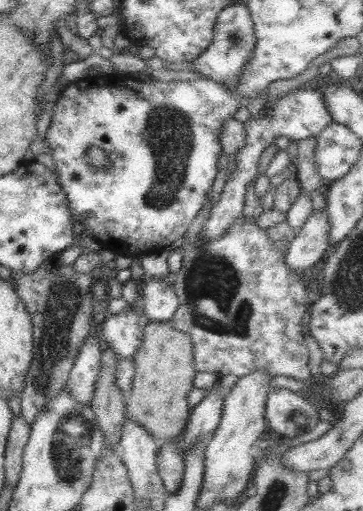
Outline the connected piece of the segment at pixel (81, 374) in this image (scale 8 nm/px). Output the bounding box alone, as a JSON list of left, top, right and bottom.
[65,332,102,406]

